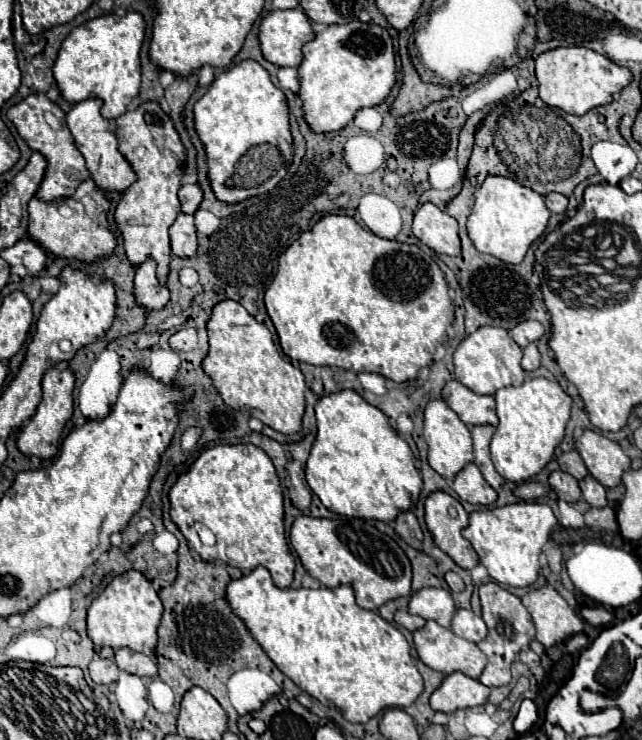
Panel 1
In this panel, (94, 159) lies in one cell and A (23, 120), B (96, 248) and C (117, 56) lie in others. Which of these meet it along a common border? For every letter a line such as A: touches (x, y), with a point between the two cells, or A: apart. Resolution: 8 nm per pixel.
A: touches (76, 147)
B: touches (96, 185)
C: touches (100, 107)

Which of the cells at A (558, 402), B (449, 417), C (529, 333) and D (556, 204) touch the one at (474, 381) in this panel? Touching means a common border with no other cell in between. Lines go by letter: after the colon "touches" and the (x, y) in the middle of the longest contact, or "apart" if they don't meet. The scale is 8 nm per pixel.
A: touches (510, 386)
B: apart
C: touches (513, 339)
D: apart

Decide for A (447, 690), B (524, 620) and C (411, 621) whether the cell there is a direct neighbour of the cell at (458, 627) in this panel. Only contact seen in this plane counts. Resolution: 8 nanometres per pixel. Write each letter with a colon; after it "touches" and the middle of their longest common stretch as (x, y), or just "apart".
A: apart
B: touches (486, 628)
C: apart

